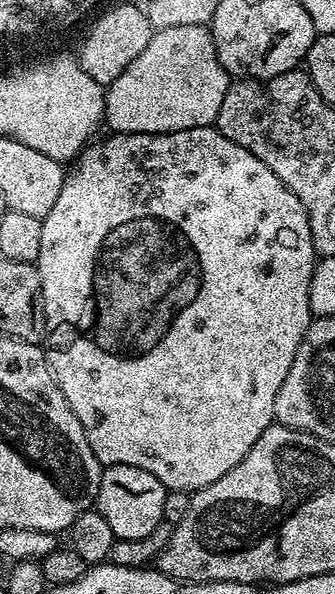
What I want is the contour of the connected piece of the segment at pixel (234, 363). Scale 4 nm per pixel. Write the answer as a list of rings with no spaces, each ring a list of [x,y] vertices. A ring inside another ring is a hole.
[[[215,126],[182,129],[170,133],[108,133],[105,139],[99,139],[89,142],[67,168],[62,193],[58,193],[58,201],[54,201],[54,209],[50,209],[50,213],[46,213],[43,220],[42,246],[35,265],[42,281],[44,356],[48,359],[48,368],[52,371],[58,389],[62,389],[62,397],[66,397],[70,409],[74,409],[74,417],[78,417],[90,441],[90,449],[96,454],[101,465],[138,465],[138,469],[146,469],[146,473],[154,473],[154,477],[158,477],[158,481],[162,481],[162,485],[169,491],[195,493],[206,485],[214,485],[218,477],[226,477],[226,473],[230,473],[230,469],[237,467],[242,457],[250,453],[254,441],[262,437],[267,427],[273,426],[274,397],[278,397],[278,389],[282,389],[282,381],[286,381],[286,373],[290,373],[294,353],[298,353],[298,345],[302,345],[302,337],[307,333],[308,326],[312,324],[314,318],[310,309],[310,277],[313,269],[316,268],[318,252],[310,233],[310,221],[302,201],[298,201],[298,197],[294,197],[294,193],[290,193],[290,189],[286,189],[286,185],[278,181],[278,177],[274,177],[273,171],[267,165],[258,161],[254,153],[242,149],[242,145],[234,145],[234,141],[230,141],[230,137],[217,131]]]

